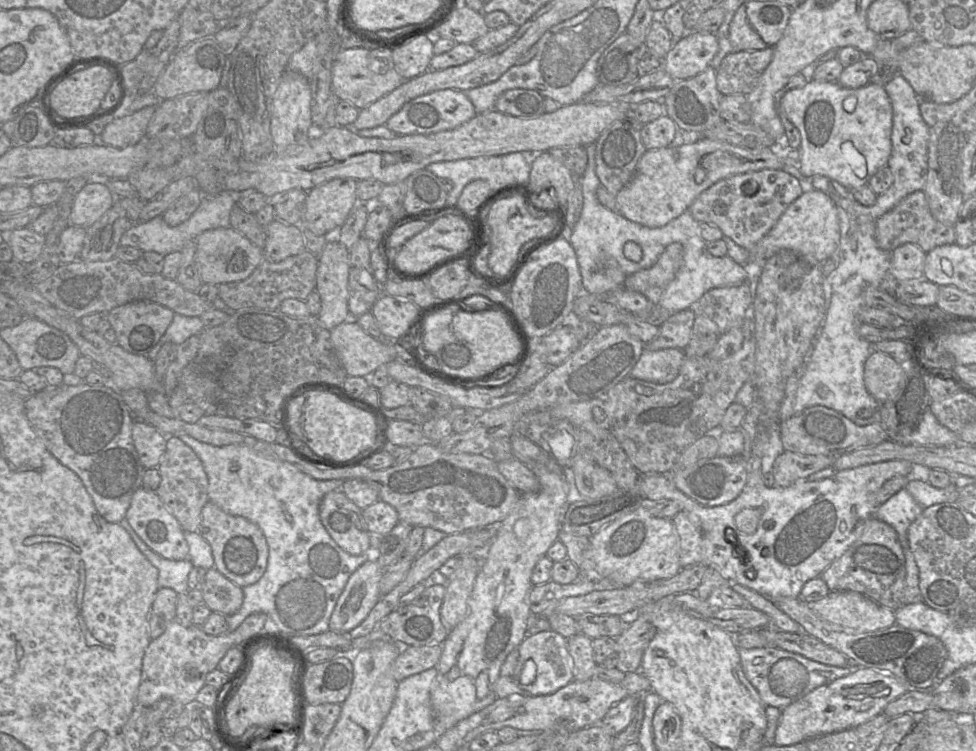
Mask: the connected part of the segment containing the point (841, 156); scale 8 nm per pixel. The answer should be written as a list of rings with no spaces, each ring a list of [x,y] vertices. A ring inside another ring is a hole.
[[[812,79],[805,86],[786,92],[781,99],[781,107],[789,121],[800,132],[800,172],[805,177],[822,175],[850,190],[857,190],[868,184],[869,179],[887,165],[892,150],[893,109],[884,86],[869,82],[863,87],[850,89],[842,87],[838,82],[820,82]],[[851,95],[857,98],[857,105],[854,112],[848,113],[843,108],[843,101]]]

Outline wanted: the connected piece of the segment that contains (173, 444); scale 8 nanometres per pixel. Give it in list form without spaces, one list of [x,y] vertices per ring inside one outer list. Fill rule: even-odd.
[[[164,434],[167,439],[166,450],[157,466],[161,482],[157,495],[175,516],[183,531],[198,532],[202,520],[202,509],[208,502],[208,477],[200,458],[179,436]]]

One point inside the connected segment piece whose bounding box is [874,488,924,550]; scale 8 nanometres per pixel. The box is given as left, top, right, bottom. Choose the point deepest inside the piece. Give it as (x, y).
(900, 510)

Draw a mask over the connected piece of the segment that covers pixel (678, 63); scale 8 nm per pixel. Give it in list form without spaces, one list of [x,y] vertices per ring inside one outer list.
[[[687,31],[674,43],[661,61],[661,68],[675,81],[692,78],[703,72],[719,48],[715,33]]]

